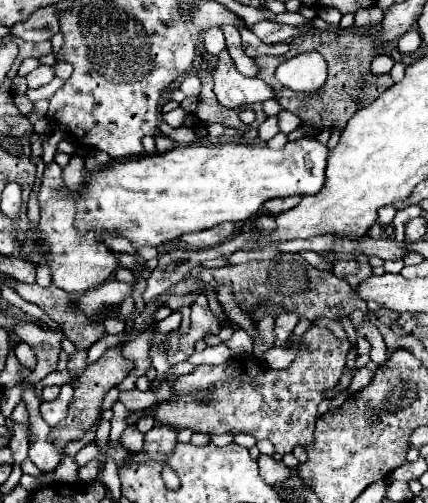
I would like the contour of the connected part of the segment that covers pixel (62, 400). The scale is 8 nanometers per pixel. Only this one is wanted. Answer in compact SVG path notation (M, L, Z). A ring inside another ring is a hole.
M63 385L61 393L59 393L59 397L55 401L43 401L41 403L41 417L49 427L55 427L63 419L63 413L67 413L71 395L73 395L73 387Z

